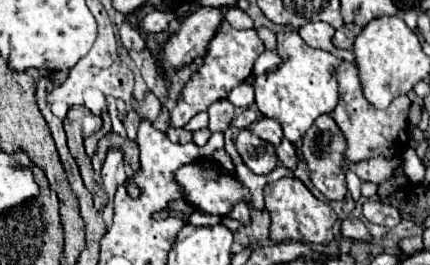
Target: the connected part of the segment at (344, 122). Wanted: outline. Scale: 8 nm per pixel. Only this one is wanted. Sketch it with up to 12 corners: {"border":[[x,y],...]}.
{"border":[[358,69],[336,71],[332,111],[350,165],[396,157],[408,147],[408,95],[380,111]]}

